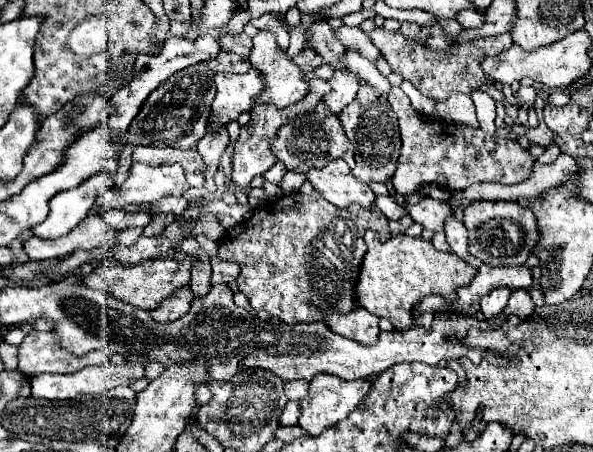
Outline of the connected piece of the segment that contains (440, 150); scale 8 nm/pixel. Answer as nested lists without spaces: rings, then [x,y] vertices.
[[[397,86],[391,88],[389,102],[399,118],[403,142],[397,158],[397,170],[391,180],[395,192],[411,194],[421,184],[445,184],[451,190],[463,190],[475,182],[519,184],[531,176],[533,158],[529,150],[521,148],[515,140],[487,134],[481,128],[445,124],[443,120],[423,116],[411,106],[405,92]]]

